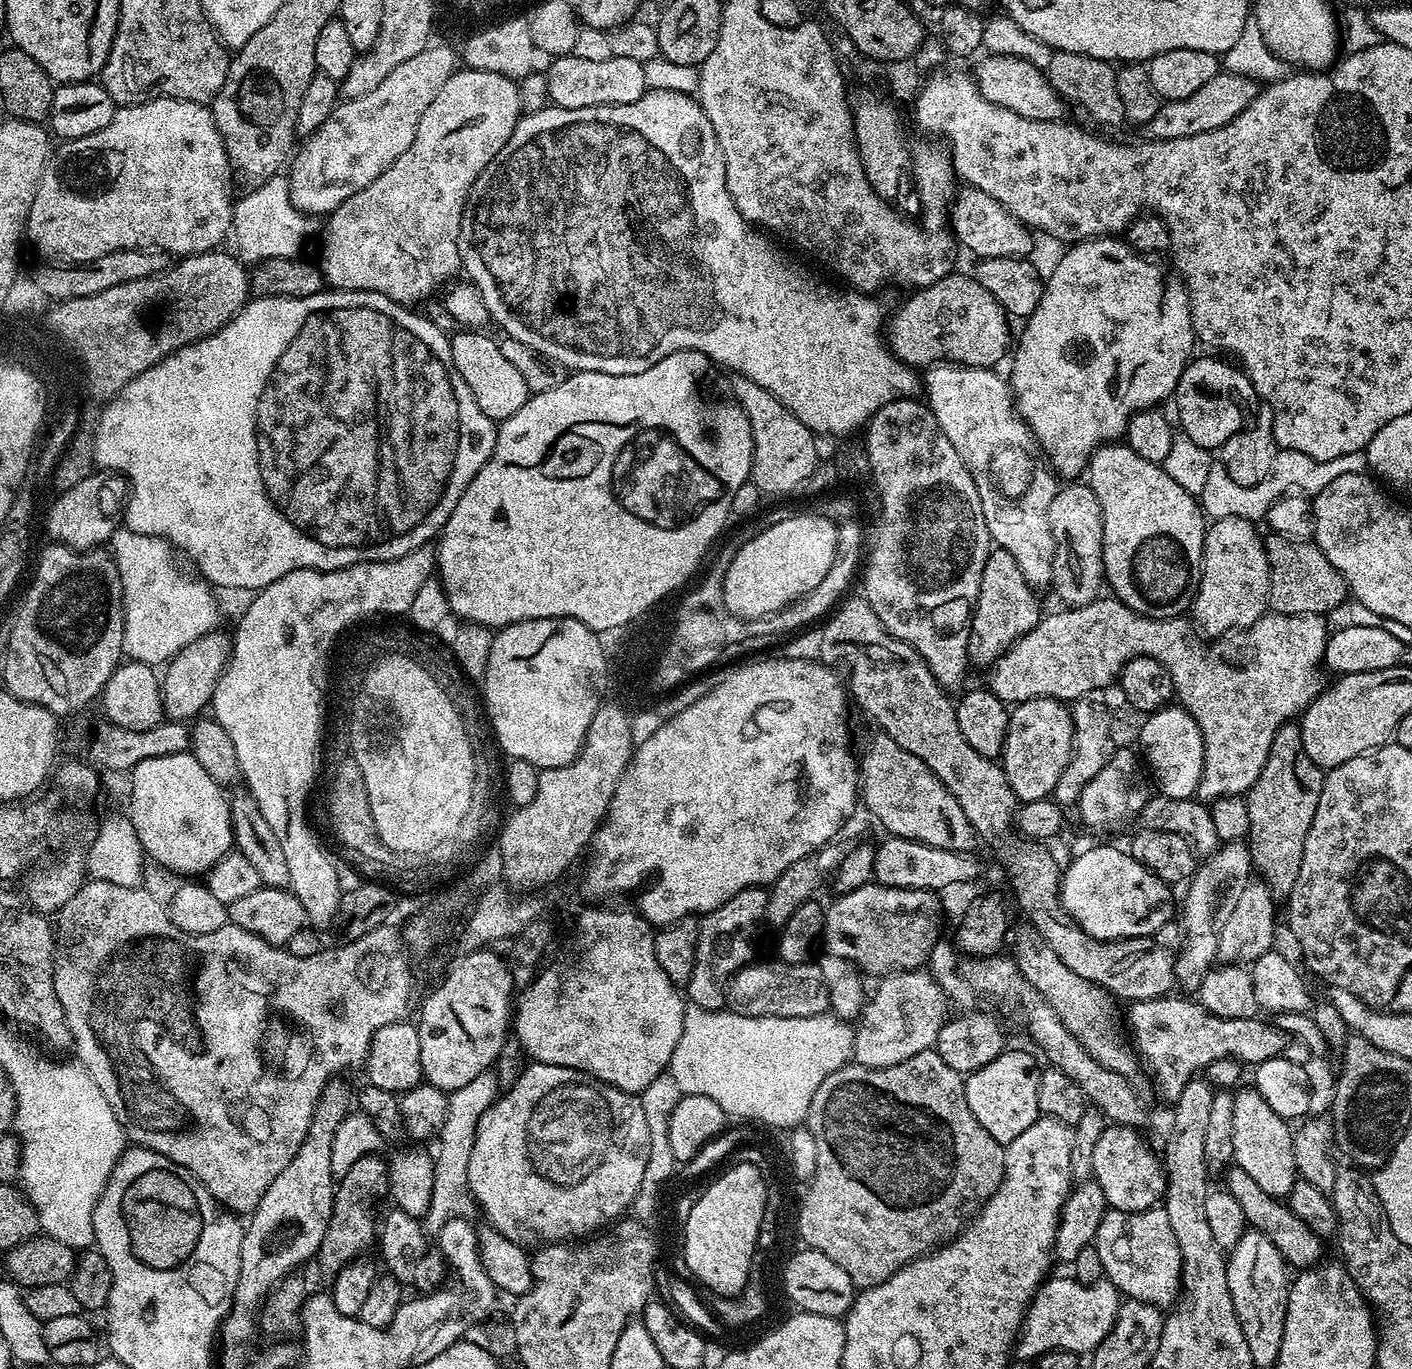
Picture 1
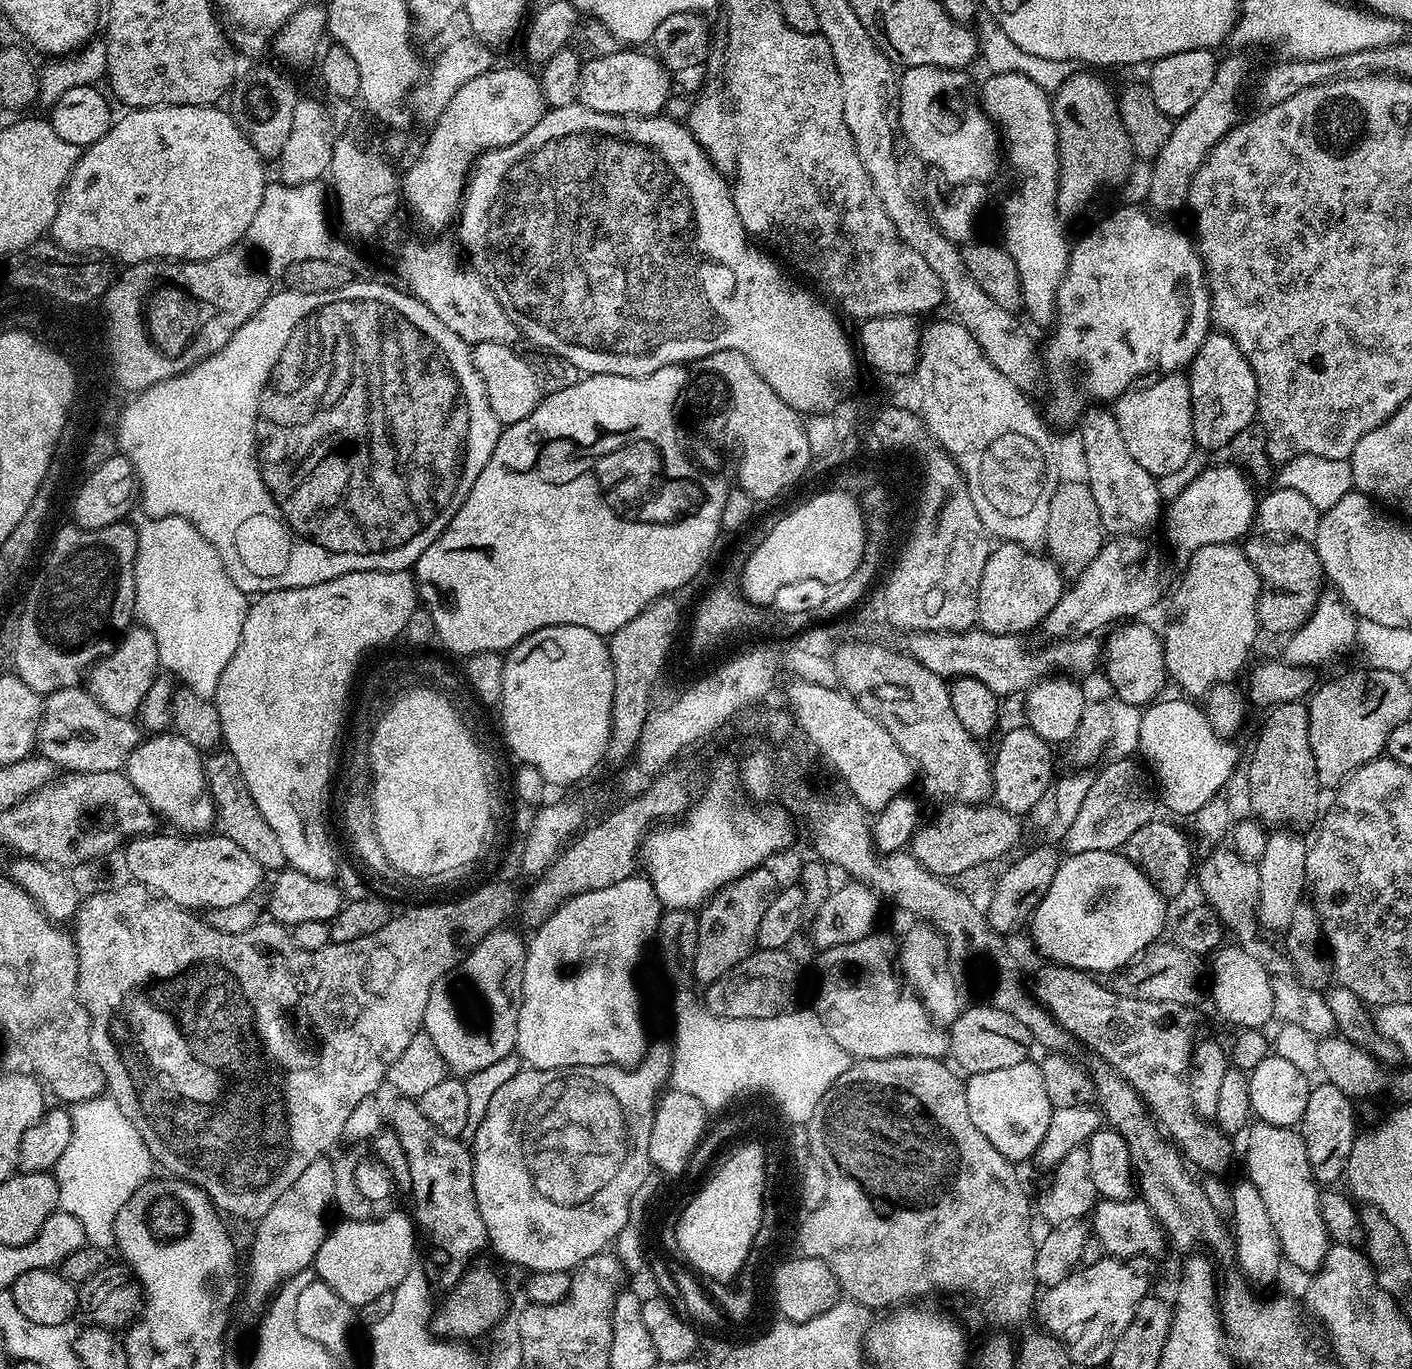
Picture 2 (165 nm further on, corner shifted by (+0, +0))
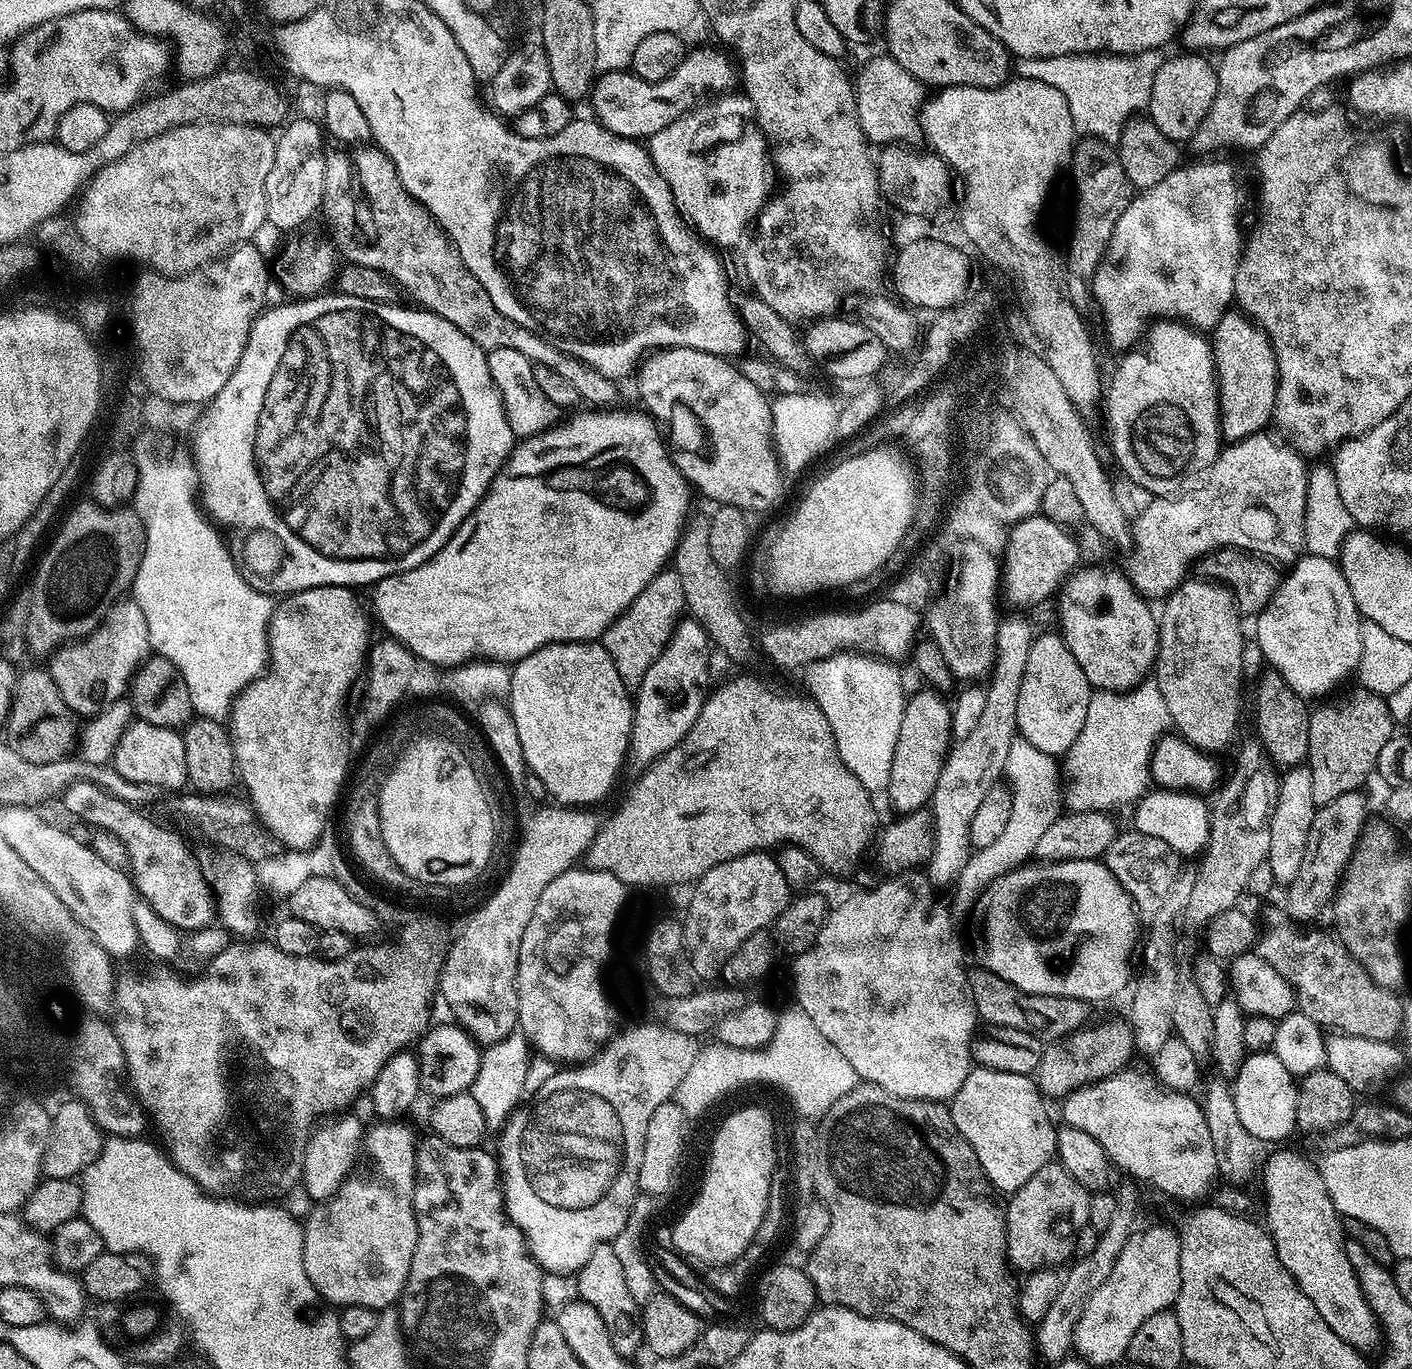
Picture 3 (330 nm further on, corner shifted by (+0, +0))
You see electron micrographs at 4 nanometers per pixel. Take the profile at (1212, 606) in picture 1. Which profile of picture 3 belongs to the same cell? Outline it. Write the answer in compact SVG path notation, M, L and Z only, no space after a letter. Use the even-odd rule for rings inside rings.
M1188 578L1163 604L1164 609L1158 612L1160 649L1154 665L1154 679L1158 690L1162 690L1166 710L1172 719L1171 727L1177 728L1175 731L1201 753L1220 752L1235 738L1236 723L1240 720L1240 678L1246 636L1240 633L1241 617L1236 602L1227 587L1203 578Z

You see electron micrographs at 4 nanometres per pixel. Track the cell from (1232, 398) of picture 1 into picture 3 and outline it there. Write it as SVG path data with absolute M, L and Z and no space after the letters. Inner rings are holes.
M1229 310L1211 329L1210 343L1220 393L1221 437L1235 442L1263 433L1276 415L1278 390L1278 362L1268 333L1247 312Z

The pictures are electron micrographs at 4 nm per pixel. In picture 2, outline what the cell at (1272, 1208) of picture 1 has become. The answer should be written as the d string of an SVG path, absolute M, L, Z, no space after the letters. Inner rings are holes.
M1051 962L1045 963L1043 966L1045 968L1038 969L1036 977L1033 978L1032 984L1030 983L1030 992L1036 1003L1043 1005L1073 1038L1077 1041L1084 1040L1085 1046L1093 1048L1093 1050L1100 1055L1099 1059L1103 1061L1103 1063L1110 1065L1123 1080L1130 1082L1130 1086L1139 1094L1141 1100L1147 1107L1147 1111L1154 1117L1156 1124L1163 1129L1167 1139L1179 1149L1185 1161L1187 1161L1193 1169L1201 1168L1204 1174L1224 1174L1224 1171L1228 1168L1228 1163L1232 1160L1233 1137L1219 1128L1211 1119L1200 1116L1198 1110L1194 1110L1194 1102L1190 1099L1188 1063L1192 1057L1192 1045L1198 1036L1198 1033L1196 1033L1196 1020L1192 1017L1193 1009L1187 1004L1179 1004L1178 1002L1150 1002L1149 1000L1139 1000L1138 998L1126 998L1122 994L1113 992L1111 987L1104 985L1103 988L1102 985L1095 984L1095 982L1092 981L1095 979L1087 972L1081 972L1074 968L1065 968L1063 964L1053 964Z

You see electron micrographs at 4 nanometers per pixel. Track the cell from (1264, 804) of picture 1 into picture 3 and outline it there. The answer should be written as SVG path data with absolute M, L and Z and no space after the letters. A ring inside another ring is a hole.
M1261 671L1256 682L1256 730L1258 732L1256 734L1260 743L1267 749L1273 764L1277 766L1303 765L1308 759L1310 746L1309 705L1286 684L1286 679L1282 678L1282 674L1278 672Z

